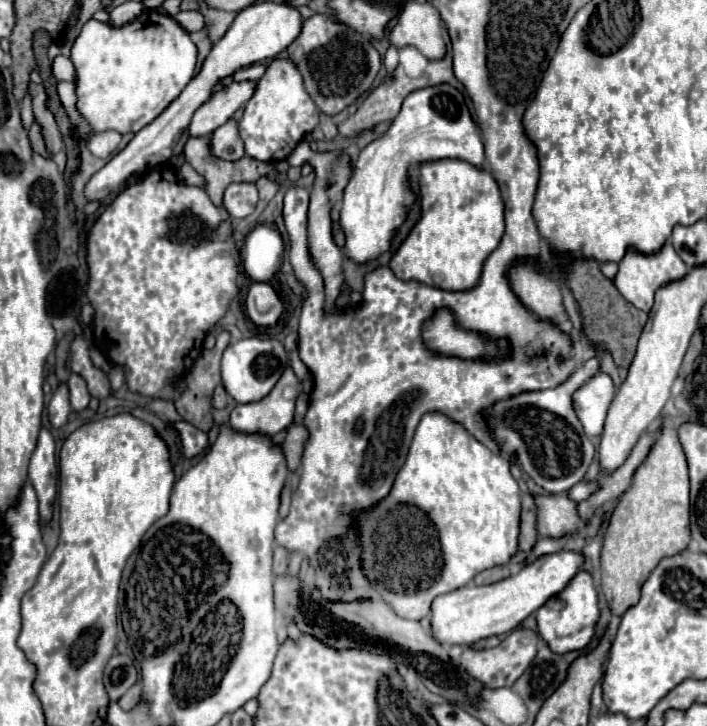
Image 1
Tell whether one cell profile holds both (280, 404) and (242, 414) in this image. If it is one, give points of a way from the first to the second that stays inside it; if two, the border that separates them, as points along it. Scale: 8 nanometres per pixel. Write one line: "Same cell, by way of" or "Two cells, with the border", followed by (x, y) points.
Same cell, by way of (261, 412)

